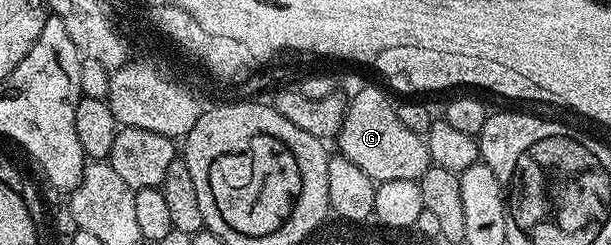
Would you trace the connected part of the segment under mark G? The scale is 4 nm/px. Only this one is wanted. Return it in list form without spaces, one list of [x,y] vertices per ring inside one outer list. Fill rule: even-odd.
[[[365,86],[353,99],[348,99],[335,145],[341,149],[338,150],[340,157],[351,160],[351,164],[367,172],[367,176],[377,184],[387,180],[417,182],[431,164],[424,137],[411,132],[411,128],[399,120],[397,106],[389,103],[377,86]]]

